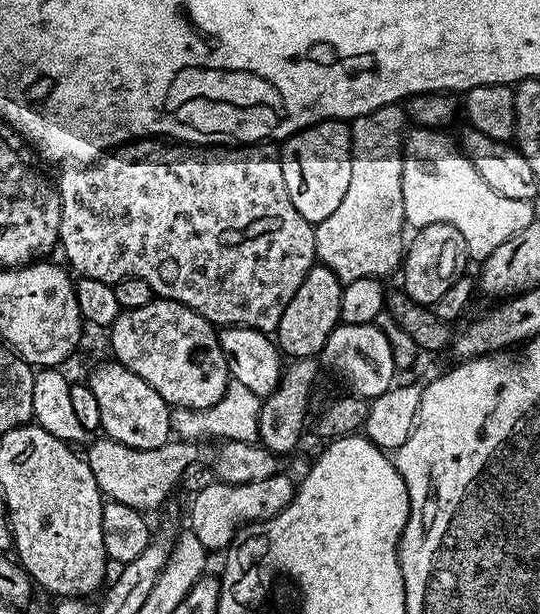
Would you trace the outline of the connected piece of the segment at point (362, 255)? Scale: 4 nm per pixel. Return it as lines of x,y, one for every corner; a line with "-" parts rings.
400,104
384,105
362,117
353,118
349,125
351,135
351,183
347,183
347,192
339,207
335,207
327,219
316,222
315,235
316,260
326,265
336,277
344,277
345,281
375,277
386,279
393,272
402,268
403,239
401,232
407,226
403,215
403,159
401,147
403,134
407,129
407,113

